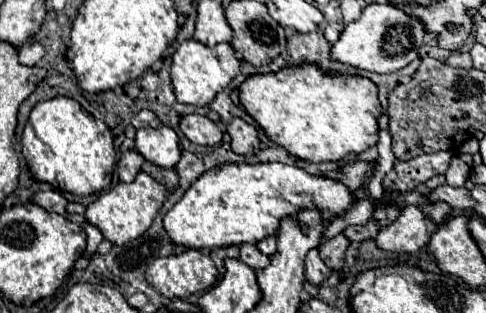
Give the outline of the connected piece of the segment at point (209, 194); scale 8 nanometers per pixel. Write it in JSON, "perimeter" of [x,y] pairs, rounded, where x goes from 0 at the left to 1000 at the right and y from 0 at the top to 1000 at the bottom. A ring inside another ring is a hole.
{"perimeter":[[[551,518],[551,524],[457,524],[444,530],[436,543],[428,543],[424,556],[416,556],[387,607],[383,620],[342,677],[337,690],[337,735],[346,741],[350,767],[362,786],[374,792],[399,792],[399,799],[416,799],[416,792],[449,792],[449,786],[477,786],[477,780],[527,780],[547,754],[564,754],[572,741],[576,703],[584,690],[601,690],[613,671],[626,665],[658,665],[667,696],[683,703],[691,690],[712,684],[712,671],[737,639],[745,639],[757,613],[753,607],[737,607],[728,626],[720,620],[720,607],[679,569],[663,569],[663,562],[642,562],[609,530],[588,530],[576,518]]]}

